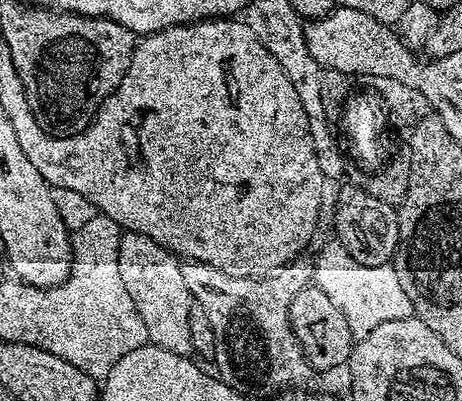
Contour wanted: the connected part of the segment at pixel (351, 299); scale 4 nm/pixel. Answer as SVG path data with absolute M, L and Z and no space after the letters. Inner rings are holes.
M336 244L325 248L324 255L320 258L320 266L321 270L318 270L320 289L326 292L326 296L330 296L330 300L334 300L334 304L342 308L346 320L357 335L368 334L383 322L402 320L400 314L405 318L413 317L414 298L412 294L404 298L404 293L409 291L409 287L403 282L400 270L388 274L388 265L363 266L362 263L355 262L347 250Z

